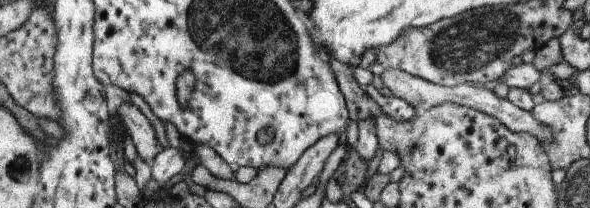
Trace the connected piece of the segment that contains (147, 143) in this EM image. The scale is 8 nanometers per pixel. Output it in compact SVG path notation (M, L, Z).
M124 104L120 108L120 118L138 150L138 156L144 162L148 162L150 166L156 166L158 156L164 152L164 148L160 146L160 142L156 138L154 124L140 112L140 108L136 108L132 104Z

